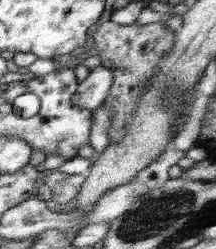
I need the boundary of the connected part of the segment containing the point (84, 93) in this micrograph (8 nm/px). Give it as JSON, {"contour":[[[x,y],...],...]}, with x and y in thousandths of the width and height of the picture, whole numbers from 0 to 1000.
{"contour":[[[458,261],[417,285],[338,390],[347,430],[458,438],[523,341],[523,277]]]}

